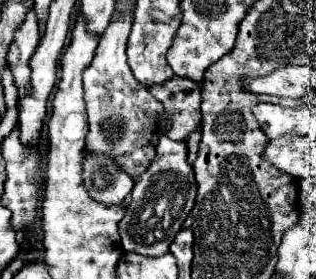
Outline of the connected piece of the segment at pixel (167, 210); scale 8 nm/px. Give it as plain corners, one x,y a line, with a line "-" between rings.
161,136
155,146
155,158
149,168
139,176
131,192
127,214
119,222
121,246
125,252
137,252
141,256
163,256
169,252
169,244
181,230
189,216
197,194
197,182
193,168
187,162
187,144
173,142

